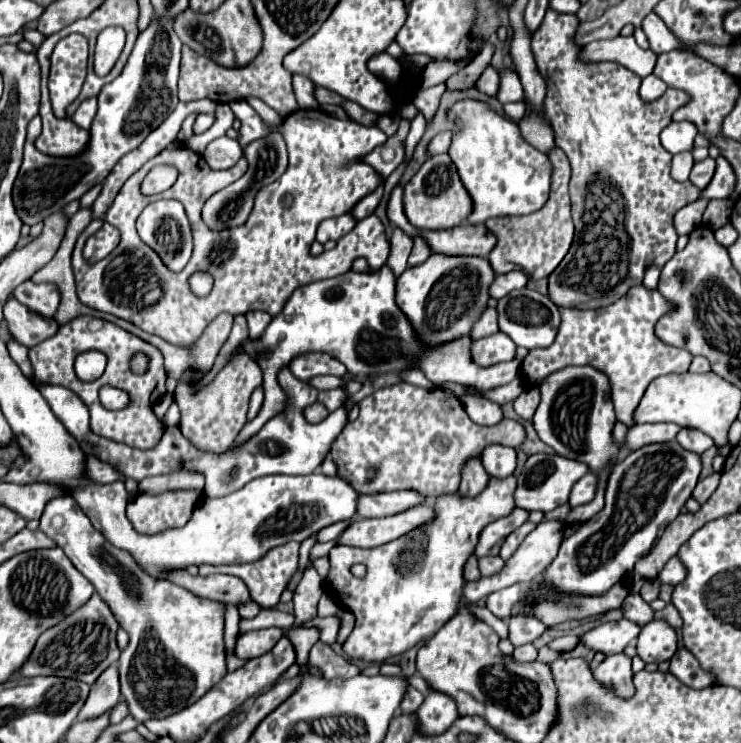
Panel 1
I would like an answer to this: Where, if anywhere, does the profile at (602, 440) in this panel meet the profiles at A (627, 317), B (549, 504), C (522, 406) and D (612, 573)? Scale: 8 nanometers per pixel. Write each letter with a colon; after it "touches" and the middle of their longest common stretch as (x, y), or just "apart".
A: touches (592, 368)
B: touches (573, 460)
C: touches (538, 403)
D: touches (603, 496)

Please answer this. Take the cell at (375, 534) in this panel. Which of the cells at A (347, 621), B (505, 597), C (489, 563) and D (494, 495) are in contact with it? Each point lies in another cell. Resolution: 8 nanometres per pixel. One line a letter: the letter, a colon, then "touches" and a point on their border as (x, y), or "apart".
A: apart
B: apart
C: apart
D: touches (394, 539)

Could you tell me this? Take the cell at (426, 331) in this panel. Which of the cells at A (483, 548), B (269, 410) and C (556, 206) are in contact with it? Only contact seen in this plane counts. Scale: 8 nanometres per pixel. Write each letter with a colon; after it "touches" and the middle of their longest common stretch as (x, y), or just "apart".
A: apart
B: touches (414, 329)
C: touches (491, 266)

